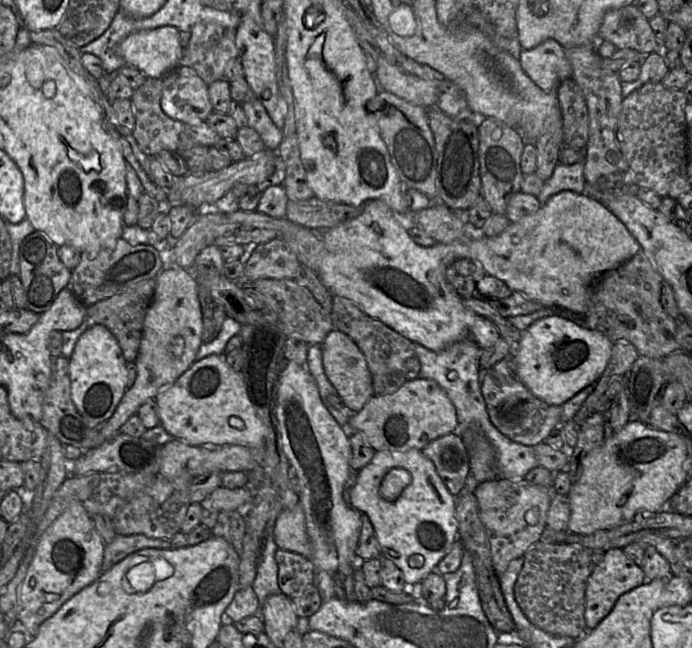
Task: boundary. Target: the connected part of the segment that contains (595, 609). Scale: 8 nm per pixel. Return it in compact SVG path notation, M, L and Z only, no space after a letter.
M612 548L606 551L587 581L584 612L586 628L588 630L595 629L611 612L621 595L643 585L645 580L643 569L630 560L622 549Z

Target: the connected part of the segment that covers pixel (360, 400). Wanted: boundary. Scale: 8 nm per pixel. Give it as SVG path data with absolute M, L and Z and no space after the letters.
M332 330L326 336L321 351L324 372L342 403L353 412L360 412L373 396L372 375L364 354L350 337L338 330Z

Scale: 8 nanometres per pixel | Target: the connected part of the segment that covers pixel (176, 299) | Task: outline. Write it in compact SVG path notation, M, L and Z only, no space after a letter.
M173 267L168 270L161 270L155 278L156 286L152 302L142 329L142 338L139 352L135 361L137 377L133 386L126 390L112 416L99 426L100 433L98 445L115 437L121 426L133 415L137 414L139 407L148 400L154 400L159 392L170 387L189 367L194 363L196 354L203 342L203 319L198 299L198 286L194 278L187 270L180 267Z

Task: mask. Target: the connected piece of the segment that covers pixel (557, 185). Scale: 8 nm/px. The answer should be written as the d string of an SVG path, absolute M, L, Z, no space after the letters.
M584 160L570 165L557 164L552 176L544 182L543 189L536 197L542 204L562 191L585 195Z

